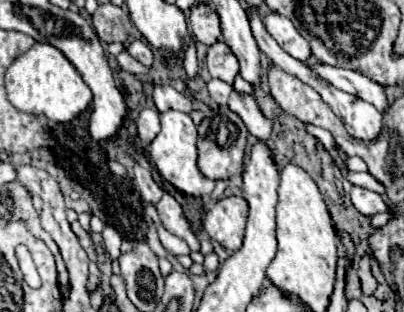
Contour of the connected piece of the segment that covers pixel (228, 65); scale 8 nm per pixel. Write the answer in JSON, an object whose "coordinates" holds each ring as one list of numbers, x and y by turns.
{"coordinates":[[216,41,212,47,208,47,206,65,208,65,208,71,212,77,222,79,230,85,234,83,234,77,240,71,240,67,236,63,236,55,232,55,232,51,228,51,228,45,224,41]]}

